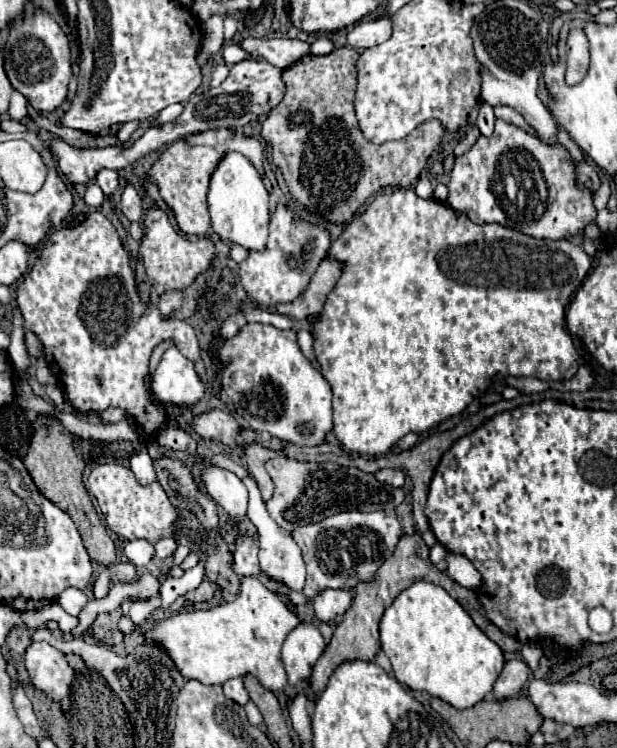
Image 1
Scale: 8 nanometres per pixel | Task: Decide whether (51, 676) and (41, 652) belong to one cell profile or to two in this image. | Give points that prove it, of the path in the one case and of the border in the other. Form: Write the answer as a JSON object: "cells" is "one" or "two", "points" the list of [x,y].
{"cells":"one","points":[[41,666]]}

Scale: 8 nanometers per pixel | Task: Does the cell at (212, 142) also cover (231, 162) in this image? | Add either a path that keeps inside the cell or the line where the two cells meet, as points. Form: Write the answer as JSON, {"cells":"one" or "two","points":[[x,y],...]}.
{"cells":"two","points":[[207,194],[211,172],[214,172],[219,160],[227,152],[242,152],[242,155],[245,155],[258,168],[258,171],[261,171],[264,175]]}

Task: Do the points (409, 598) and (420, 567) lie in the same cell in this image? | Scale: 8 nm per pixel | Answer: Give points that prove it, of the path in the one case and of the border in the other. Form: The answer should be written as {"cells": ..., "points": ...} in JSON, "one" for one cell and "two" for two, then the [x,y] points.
{"cells":"two","points":[[380,644],[379,624],[384,611],[390,607],[394,599],[404,589],[407,589],[412,583],[420,579],[440,584],[464,609]]}

